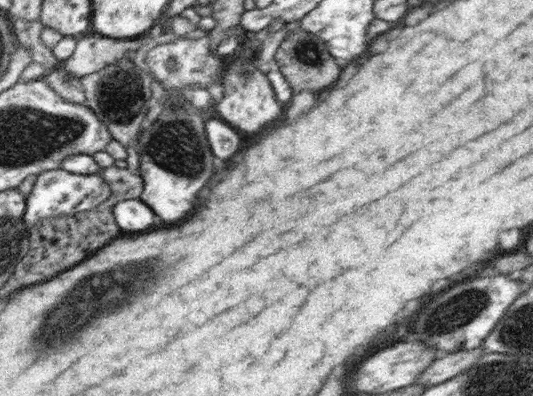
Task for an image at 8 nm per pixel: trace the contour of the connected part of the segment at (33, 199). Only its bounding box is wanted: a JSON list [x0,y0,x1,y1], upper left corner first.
[23,167,111,228]

